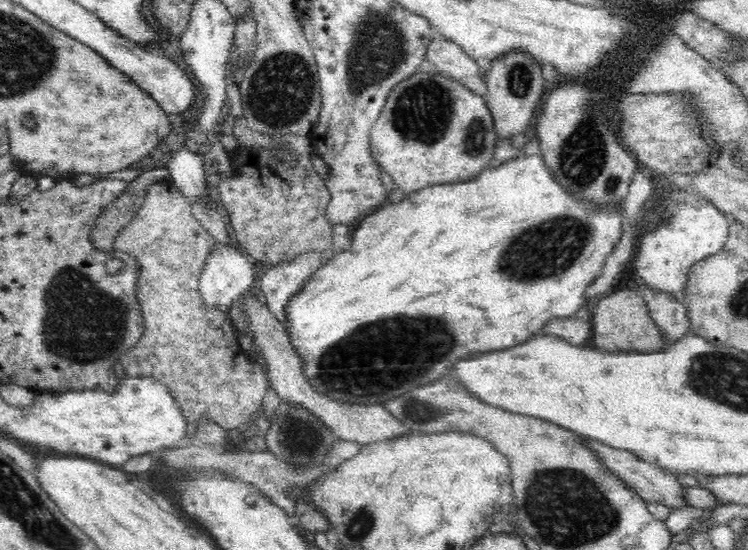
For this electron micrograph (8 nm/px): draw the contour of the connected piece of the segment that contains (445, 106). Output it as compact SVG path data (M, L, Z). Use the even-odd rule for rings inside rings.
M416 73L402 80L390 92L371 130L371 153L377 165L393 178L400 191L410 195L437 184L476 178L492 160L496 139L497 132L484 96L473 93L461 81L440 73Z

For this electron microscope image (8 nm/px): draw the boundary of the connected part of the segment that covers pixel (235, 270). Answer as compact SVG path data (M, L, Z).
M217 241L205 260L199 280L199 291L205 306L230 312L234 300L240 299L246 291L250 290L252 282L254 282L254 268L247 261L246 256L234 246Z

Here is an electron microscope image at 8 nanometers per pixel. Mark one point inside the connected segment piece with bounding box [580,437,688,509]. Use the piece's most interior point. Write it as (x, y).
(649, 481)

